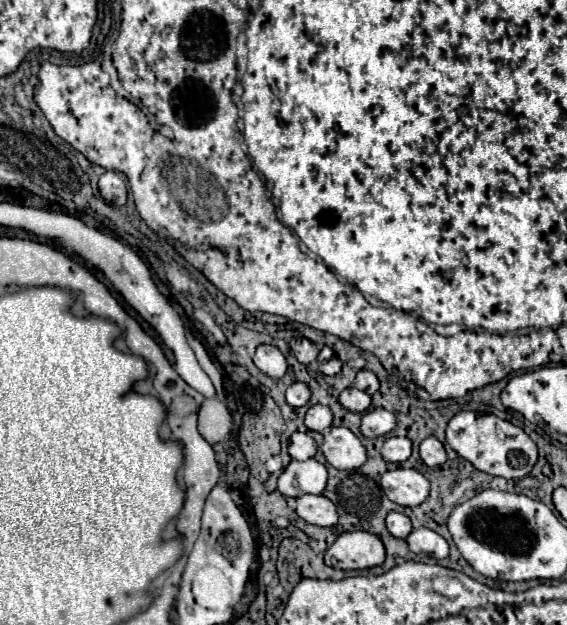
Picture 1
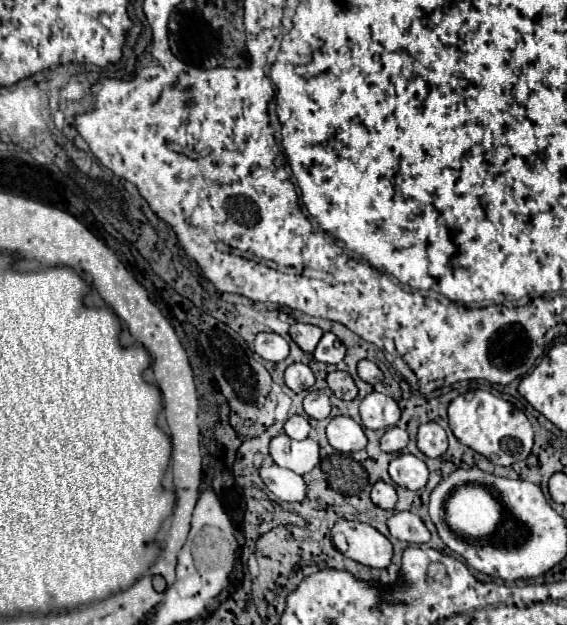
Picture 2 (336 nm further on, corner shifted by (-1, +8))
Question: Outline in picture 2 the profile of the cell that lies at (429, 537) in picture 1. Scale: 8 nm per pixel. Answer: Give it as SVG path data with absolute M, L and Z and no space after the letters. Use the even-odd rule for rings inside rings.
M395 512L387 520L387 526L395 538L411 544L425 544L431 540L431 532L423 524L423 520L411 512Z

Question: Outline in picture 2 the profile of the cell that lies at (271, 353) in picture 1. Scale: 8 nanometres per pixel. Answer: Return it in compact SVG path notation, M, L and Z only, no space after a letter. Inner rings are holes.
M261 332L255 338L255 352L269 362L281 362L289 356L289 344L275 332Z

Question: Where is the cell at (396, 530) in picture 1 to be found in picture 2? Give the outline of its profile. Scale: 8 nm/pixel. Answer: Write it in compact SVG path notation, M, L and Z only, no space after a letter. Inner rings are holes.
M377 482L371 490L371 500L373 504L377 504L379 508L385 508L385 510L393 510L395 504L397 504L397 492L391 484L385 484L385 482Z

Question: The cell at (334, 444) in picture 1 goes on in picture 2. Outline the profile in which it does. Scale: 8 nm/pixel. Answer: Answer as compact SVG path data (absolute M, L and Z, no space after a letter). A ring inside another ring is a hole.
M349 416L331 418L331 422L327 424L327 438L329 444L343 454L357 452L367 446L367 436L363 428Z

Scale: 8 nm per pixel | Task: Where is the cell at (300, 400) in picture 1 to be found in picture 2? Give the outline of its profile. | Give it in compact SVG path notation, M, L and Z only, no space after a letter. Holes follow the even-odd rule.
M291 364L285 370L285 384L293 392L305 392L315 384L315 376L307 364Z

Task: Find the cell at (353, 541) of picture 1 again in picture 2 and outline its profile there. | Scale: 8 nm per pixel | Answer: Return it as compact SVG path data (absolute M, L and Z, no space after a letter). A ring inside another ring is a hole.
M341 520L333 526L333 532L343 532L349 544L349 550L345 556L371 566L371 568L387 568L393 556L393 546L391 542L377 532L373 526L363 524L363 522L349 522Z

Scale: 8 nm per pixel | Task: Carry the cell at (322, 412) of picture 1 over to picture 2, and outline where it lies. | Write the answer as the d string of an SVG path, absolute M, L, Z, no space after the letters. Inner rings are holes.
M309 392L303 400L303 408L307 412L309 418L315 418L315 420L325 420L329 418L329 412L331 412L331 402L329 402L329 396L325 392Z

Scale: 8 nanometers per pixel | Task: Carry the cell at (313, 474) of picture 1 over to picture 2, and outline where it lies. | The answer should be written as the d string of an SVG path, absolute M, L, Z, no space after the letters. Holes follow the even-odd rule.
M279 434L271 440L269 454L277 466L289 468L297 474L307 474L319 464L319 444L313 438L289 440L287 434Z

